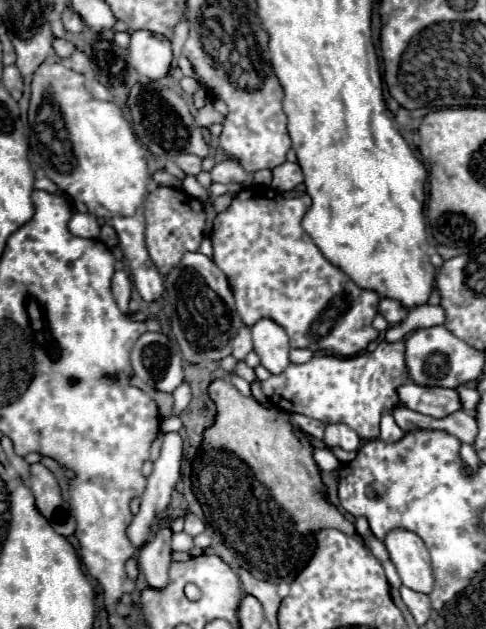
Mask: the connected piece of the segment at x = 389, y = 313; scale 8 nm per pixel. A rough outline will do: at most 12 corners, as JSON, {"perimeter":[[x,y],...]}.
{"perimeter":[[381,299],[379,313],[397,325],[409,311],[395,299]]}

